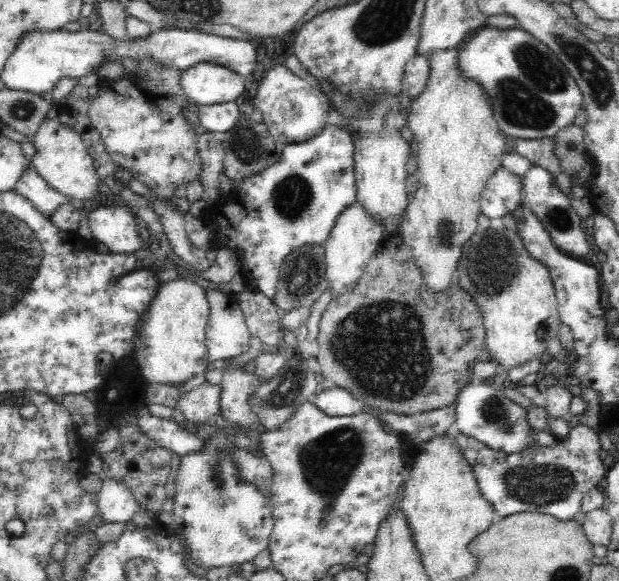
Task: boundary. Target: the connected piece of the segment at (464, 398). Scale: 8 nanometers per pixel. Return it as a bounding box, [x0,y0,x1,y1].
[453,381,533,455]

